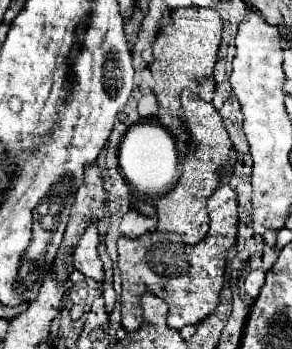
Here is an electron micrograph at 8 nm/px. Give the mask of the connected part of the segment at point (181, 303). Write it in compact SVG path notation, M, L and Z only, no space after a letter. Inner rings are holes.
M220 186L206 204L210 216L210 230L206 238L194 246L180 246L170 242L166 232L148 232L140 238L118 238L118 266L122 272L122 326L126 332L140 328L140 298L150 292L160 296L168 304L168 326L184 328L208 318L218 302L224 286L224 268L230 248L236 244L238 226L238 200L230 186ZM126 322L126 324L124 324Z

